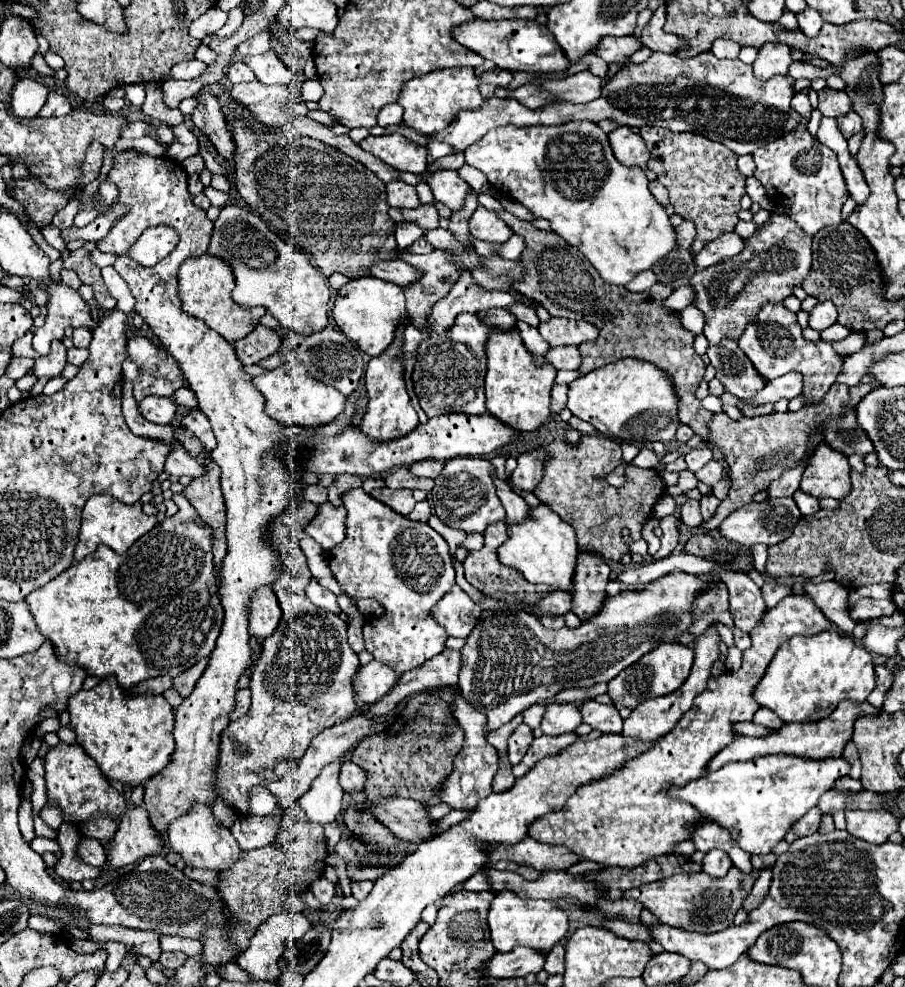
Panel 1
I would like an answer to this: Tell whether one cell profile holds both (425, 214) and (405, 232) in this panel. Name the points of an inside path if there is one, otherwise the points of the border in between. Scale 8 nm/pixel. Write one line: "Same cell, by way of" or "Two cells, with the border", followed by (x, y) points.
Two cells, with the border (396, 222), (416, 222), (416, 225), (422, 227), (422, 229), (424, 229), (425, 232)

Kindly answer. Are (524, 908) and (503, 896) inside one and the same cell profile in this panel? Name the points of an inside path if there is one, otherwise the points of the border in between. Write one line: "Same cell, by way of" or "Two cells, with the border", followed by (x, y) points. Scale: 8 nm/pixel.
Same cell, by way of (514, 902)

